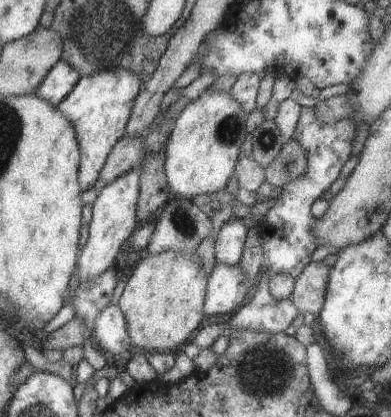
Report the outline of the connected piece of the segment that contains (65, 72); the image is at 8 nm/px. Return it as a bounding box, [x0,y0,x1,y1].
[36,59,80,106]

